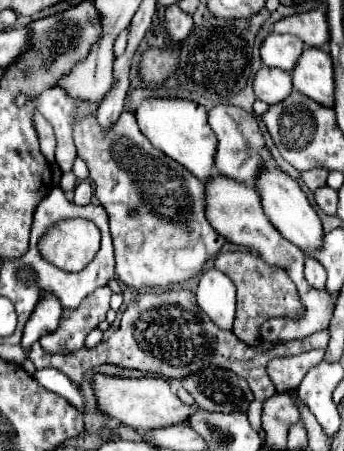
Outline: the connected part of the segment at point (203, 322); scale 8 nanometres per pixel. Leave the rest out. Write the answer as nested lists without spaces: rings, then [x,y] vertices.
[[[180,289],[180,291],[164,291],[164,293],[142,293],[134,301],[128,303],[128,307],[122,313],[120,327],[114,335],[110,335],[106,341],[102,341],[94,349],[78,349],[68,355],[50,355],[44,349],[40,349],[40,343],[32,345],[30,359],[34,361],[36,369],[54,367],[68,375],[68,379],[74,385],[80,385],[88,371],[96,369],[102,363],[118,365],[124,369],[136,369],[142,373],[160,375],[166,379],[182,379],[190,373],[198,373],[198,369],[206,369],[210,365],[220,369],[230,369],[232,373],[238,373],[238,377],[246,379],[250,389],[254,391],[256,399],[250,403],[250,425],[260,431],[260,415],[262,415],[262,403],[278,393],[274,389],[274,383],[270,381],[266,373],[268,361],[274,357],[292,357],[310,349],[326,349],[328,347],[328,331],[318,331],[312,337],[306,337],[302,341],[286,341],[286,343],[258,343],[258,345],[246,345],[242,343],[234,333],[218,329],[206,313],[198,307],[196,297],[192,291]]]

